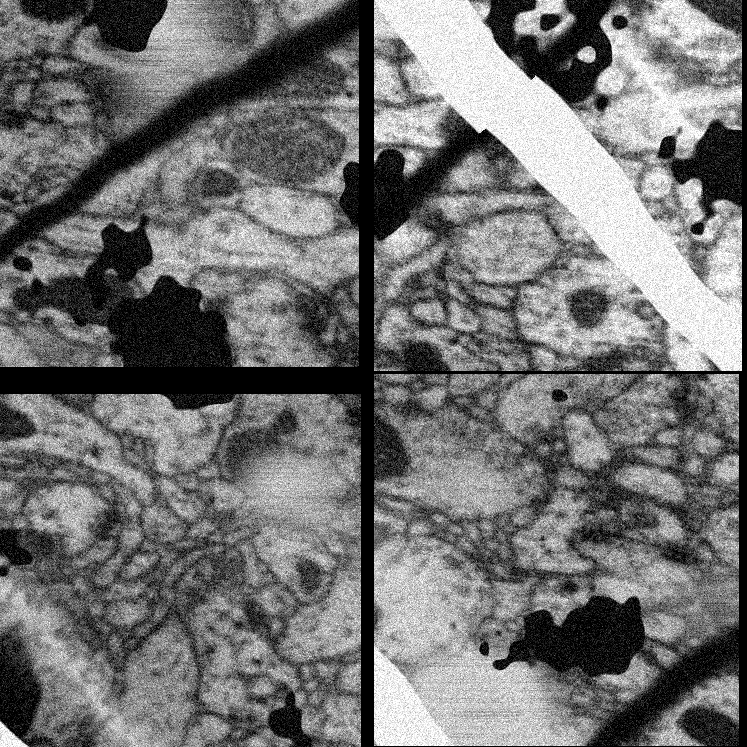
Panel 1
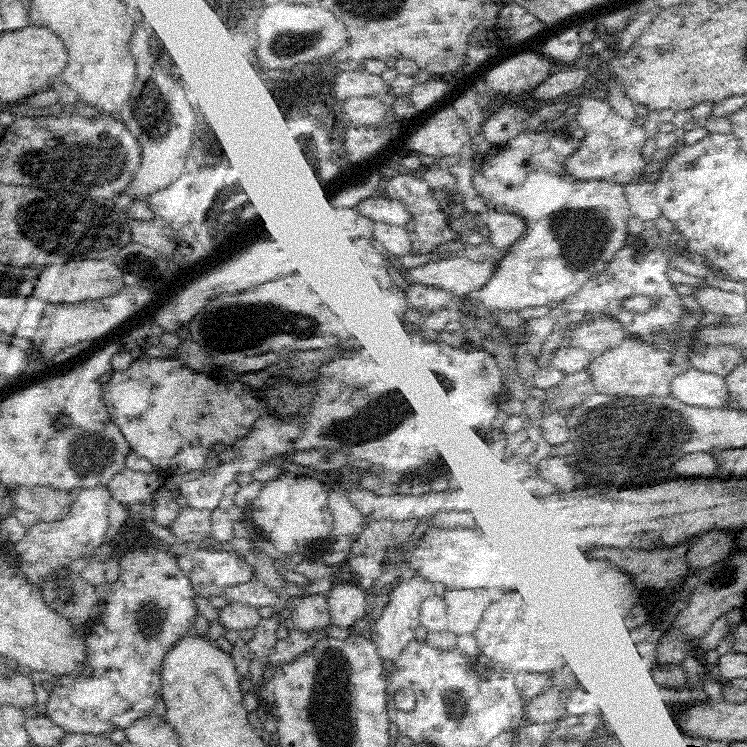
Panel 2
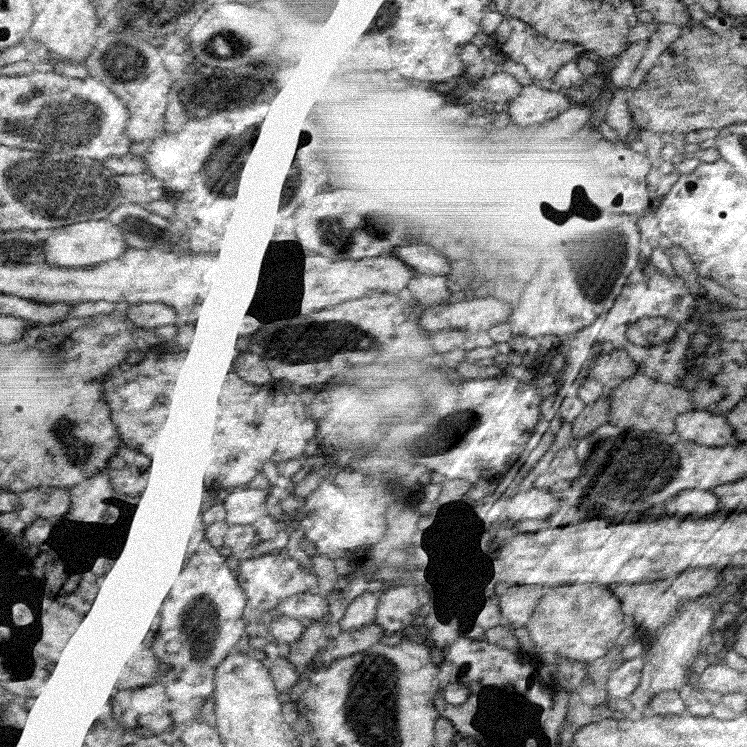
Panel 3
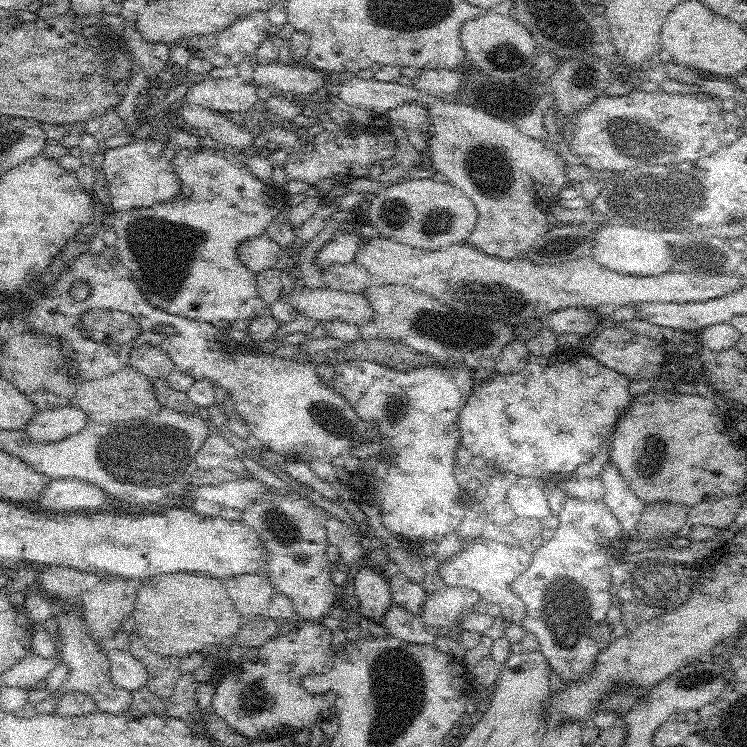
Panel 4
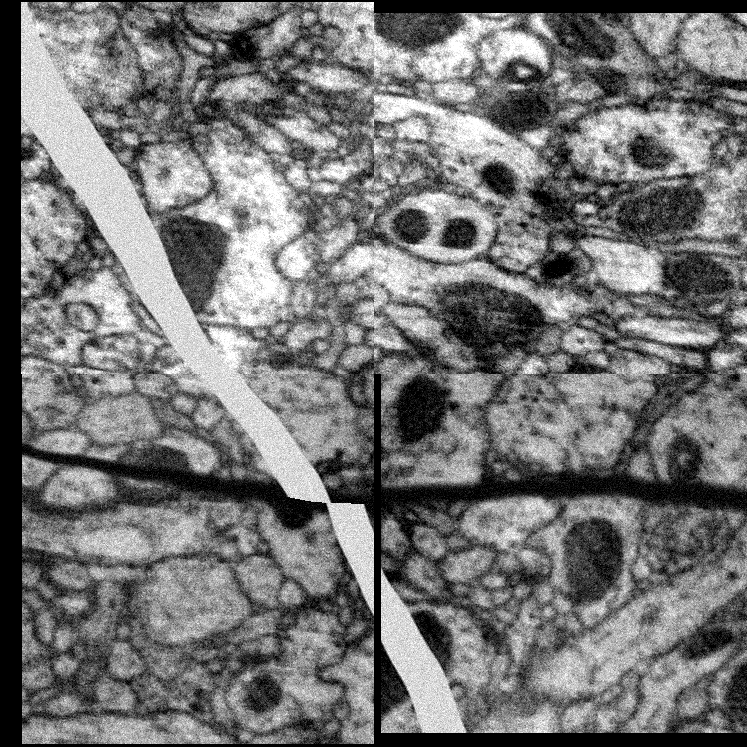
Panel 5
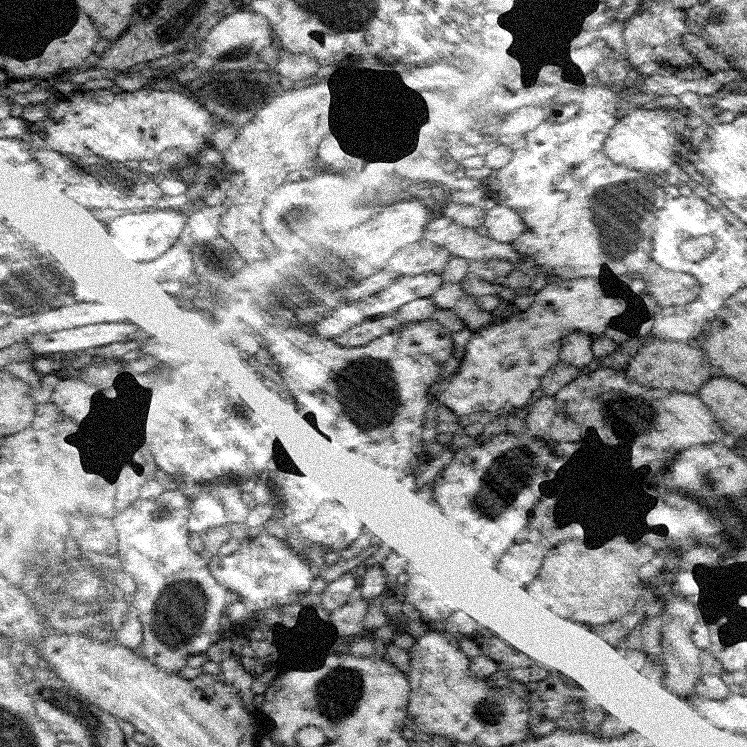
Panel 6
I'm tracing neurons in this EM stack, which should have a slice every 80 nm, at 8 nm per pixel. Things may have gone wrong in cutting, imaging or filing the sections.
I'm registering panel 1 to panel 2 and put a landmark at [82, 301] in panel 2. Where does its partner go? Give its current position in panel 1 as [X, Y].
[278, 230]

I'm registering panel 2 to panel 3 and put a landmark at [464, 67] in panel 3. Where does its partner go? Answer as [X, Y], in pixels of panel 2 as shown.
[469, 61]

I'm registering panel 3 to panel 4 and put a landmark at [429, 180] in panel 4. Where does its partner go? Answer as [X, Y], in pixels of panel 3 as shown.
[338, 189]

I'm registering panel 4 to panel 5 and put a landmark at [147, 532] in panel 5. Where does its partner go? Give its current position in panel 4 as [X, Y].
[137, 545]

